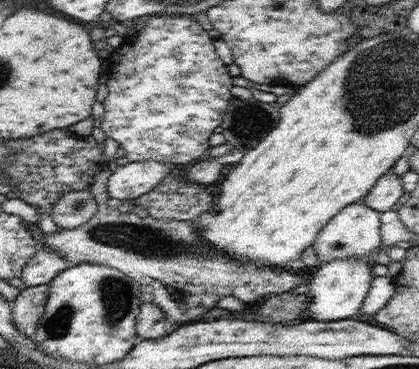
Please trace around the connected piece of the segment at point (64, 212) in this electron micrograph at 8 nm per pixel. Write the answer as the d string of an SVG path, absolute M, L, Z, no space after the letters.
M90 190L65 193L50 212L55 224L61 228L77 228L89 222L97 212L97 200Z

